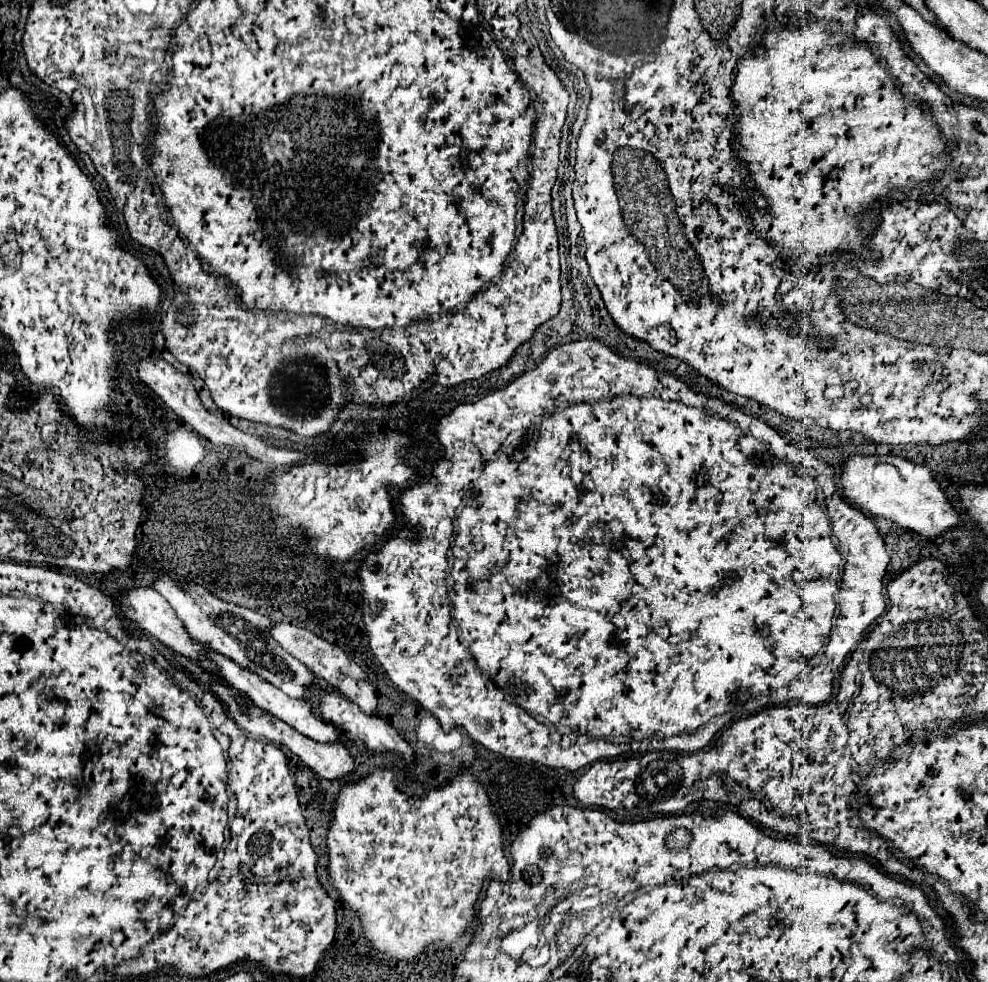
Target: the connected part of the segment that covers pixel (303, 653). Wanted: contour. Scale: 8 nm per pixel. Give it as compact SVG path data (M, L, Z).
M274 623L270 627L270 637L276 639L298 661L302 661L310 671L314 671L318 677L322 677L328 685L338 689L346 699L350 699L358 707L362 707L362 711L366 711L370 715L376 713L376 695L374 695L372 685L366 681L364 671L338 645L332 645L326 639L314 635L312 631L296 627L296 625L290 625L290 623Z

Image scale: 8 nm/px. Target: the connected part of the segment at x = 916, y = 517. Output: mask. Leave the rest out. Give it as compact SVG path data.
M852 455L842 463L840 487L844 497L872 515L886 517L900 527L936 537L960 523L960 515L948 503L930 469L898 455Z

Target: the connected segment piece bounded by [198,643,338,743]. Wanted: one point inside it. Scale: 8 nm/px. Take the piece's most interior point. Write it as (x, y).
(299, 714)

